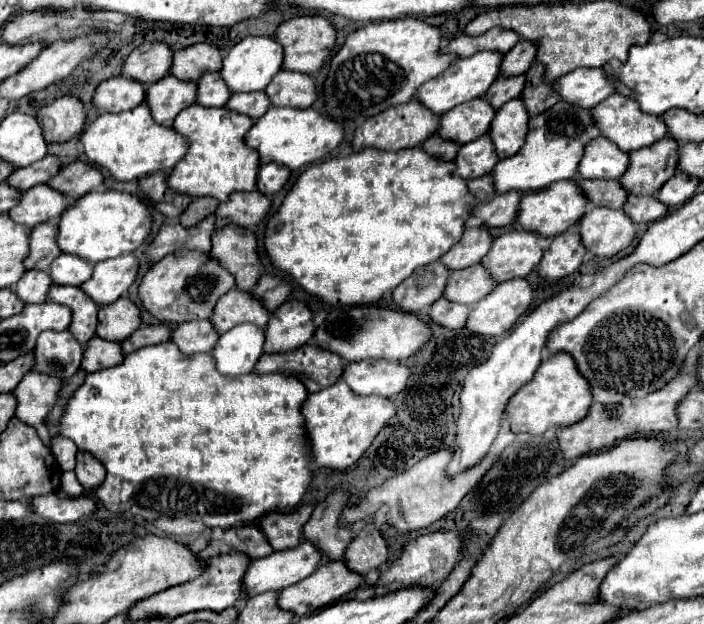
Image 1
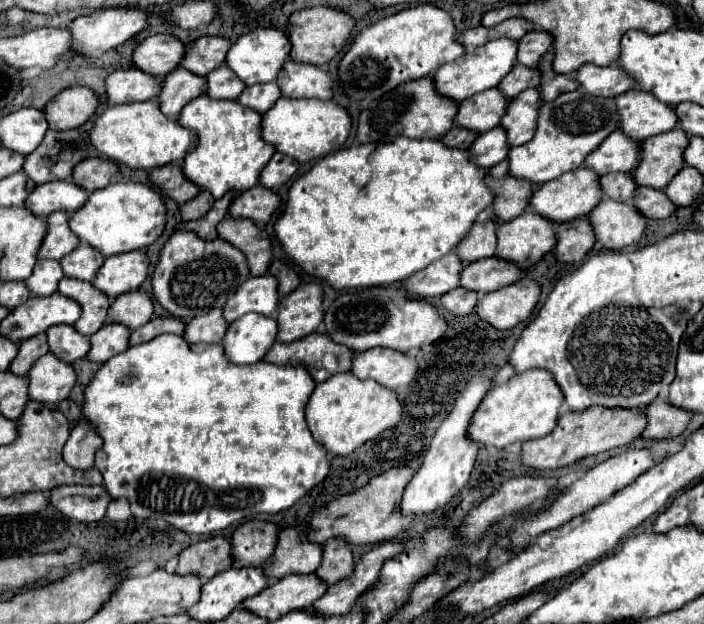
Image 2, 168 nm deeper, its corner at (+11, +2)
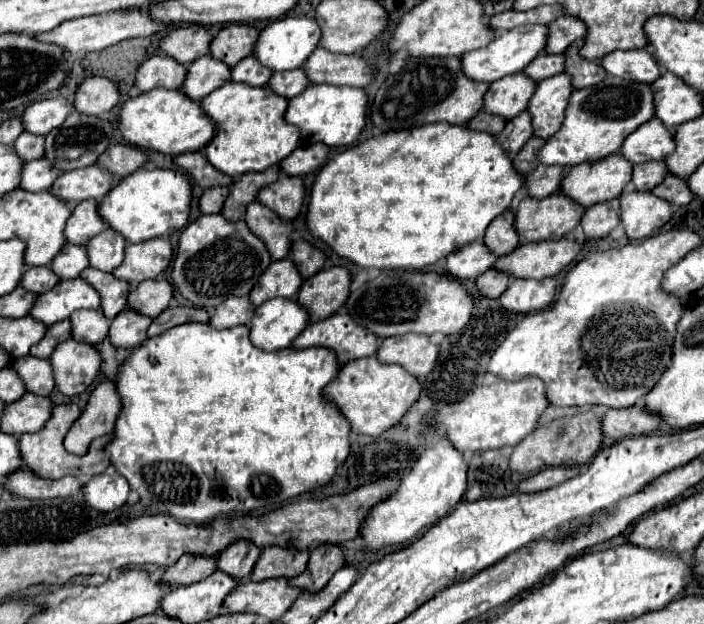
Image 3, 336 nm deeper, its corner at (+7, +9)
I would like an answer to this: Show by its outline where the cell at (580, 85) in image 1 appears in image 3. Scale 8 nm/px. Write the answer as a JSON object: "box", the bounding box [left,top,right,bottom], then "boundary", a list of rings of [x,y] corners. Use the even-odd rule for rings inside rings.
{"box":[599,49,661,83],"boundary":[[[635,49],[635,51],[613,51],[599,59],[601,67],[607,75],[633,79],[637,83],[653,83],[661,75],[661,67],[653,59],[649,51]]]}

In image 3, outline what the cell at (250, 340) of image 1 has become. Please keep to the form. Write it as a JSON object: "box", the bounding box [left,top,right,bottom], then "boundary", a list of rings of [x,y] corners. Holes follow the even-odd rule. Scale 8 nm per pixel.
{"box":[249,299,309,351],"boundary":[[[269,299],[255,309],[249,325],[249,339],[261,351],[287,349],[295,335],[307,327],[309,315],[295,299]]]}

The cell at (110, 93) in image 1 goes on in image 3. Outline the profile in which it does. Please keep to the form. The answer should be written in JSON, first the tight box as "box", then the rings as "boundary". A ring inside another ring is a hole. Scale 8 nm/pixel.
{"box":[135,53,187,91],"boundary":[[[157,53],[149,57],[145,63],[141,63],[135,75],[135,85],[141,91],[151,91],[157,87],[179,89],[185,79],[185,71],[187,69],[179,65],[175,59],[163,57],[163,53]]]}

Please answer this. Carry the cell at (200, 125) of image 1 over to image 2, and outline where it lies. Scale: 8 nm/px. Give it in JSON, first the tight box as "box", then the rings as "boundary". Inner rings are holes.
{"box":[179,96,275,198],"boundary":[[[199,96],[189,102],[181,114],[179,122],[197,132],[197,146],[185,156],[183,172],[197,186],[207,188],[215,198],[221,198],[229,190],[249,190],[259,182],[261,170],[275,154],[275,146],[269,146],[261,138],[261,114],[253,108],[241,106],[237,100],[213,100],[209,96]]]}

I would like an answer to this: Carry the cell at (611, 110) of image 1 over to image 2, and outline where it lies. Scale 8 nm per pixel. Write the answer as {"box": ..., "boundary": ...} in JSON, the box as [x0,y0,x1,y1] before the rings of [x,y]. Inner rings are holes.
{"box":[615,88,679,142],"boundary":[[[633,88],[615,98],[621,114],[621,130],[641,142],[673,130],[679,120],[675,106],[659,102],[651,92]]]}

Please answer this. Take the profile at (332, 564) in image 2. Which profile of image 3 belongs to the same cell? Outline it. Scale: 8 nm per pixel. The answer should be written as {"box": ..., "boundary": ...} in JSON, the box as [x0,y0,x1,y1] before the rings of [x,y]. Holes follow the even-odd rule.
{"box":[289,543,345,591],"boundary":[[[321,543],[311,551],[307,569],[301,575],[293,577],[289,583],[305,591],[321,591],[335,575],[335,571],[339,571],[343,565],[345,565],[345,555],[341,547],[331,543]]]}

